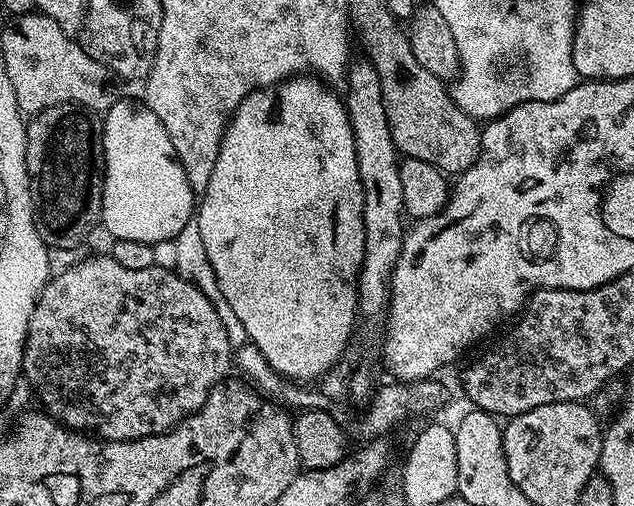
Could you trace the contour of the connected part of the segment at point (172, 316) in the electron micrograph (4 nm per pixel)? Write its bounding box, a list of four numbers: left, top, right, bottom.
[23,255,232,441]

